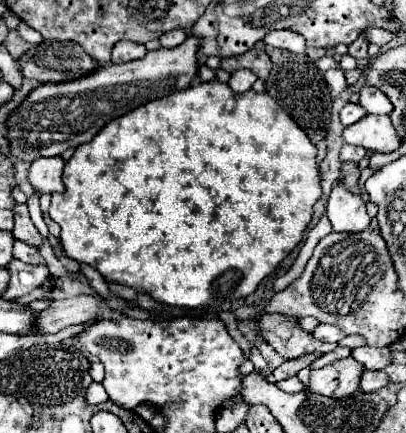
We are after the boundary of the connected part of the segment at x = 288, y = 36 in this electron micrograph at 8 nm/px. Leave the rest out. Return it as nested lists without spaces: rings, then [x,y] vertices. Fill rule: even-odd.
[[[270,31],[264,39],[266,45],[278,47],[278,49],[288,49],[292,53],[306,53],[306,41],[302,39],[302,35],[296,35],[294,31]]]

